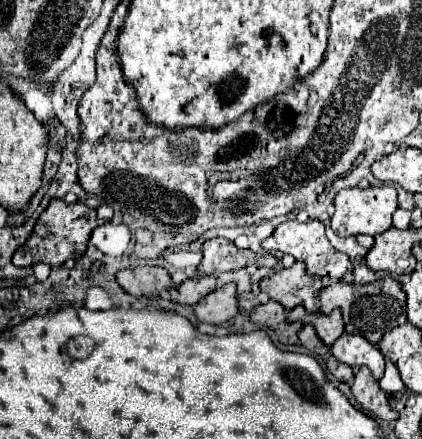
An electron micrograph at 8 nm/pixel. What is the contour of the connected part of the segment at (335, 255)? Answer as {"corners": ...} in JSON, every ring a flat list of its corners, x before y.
{"corners":[[288,220,282,222,274,230,274,238,278,244,278,250,284,254,292,254,296,260,306,262,306,272,310,276,330,276,330,278,342,278,346,272,352,272,352,262,346,254,332,248,332,244,326,238,324,224,320,220,308,220,308,222,296,222]]}

